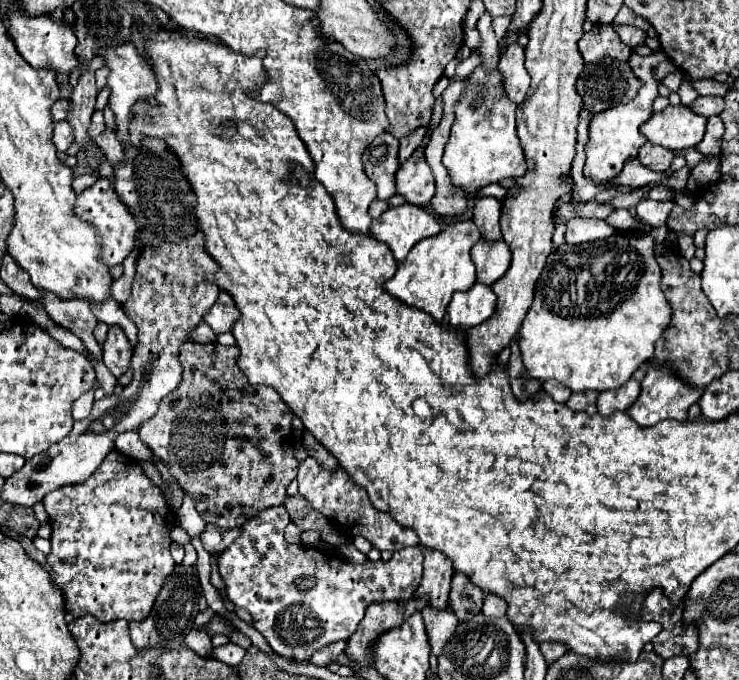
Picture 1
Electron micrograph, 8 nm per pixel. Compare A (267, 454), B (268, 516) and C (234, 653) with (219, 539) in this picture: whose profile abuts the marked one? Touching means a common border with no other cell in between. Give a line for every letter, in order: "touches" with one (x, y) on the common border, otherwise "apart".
A: touches (221, 527)
B: touches (231, 542)
C: apart

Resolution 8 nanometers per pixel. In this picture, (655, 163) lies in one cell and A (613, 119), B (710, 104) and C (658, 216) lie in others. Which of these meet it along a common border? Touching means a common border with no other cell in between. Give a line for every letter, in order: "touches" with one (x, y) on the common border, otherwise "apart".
A: touches (640, 147)
B: apart
C: apart

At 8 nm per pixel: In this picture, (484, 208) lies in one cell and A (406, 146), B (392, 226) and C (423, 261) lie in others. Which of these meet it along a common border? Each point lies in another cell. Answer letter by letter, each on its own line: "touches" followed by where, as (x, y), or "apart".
A: apart
B: apart
C: touches (477, 226)

